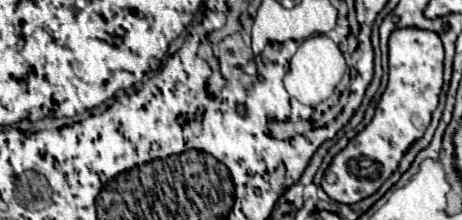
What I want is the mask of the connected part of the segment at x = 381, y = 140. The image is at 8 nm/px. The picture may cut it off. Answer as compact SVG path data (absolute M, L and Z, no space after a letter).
M399 28L389 38L389 82L369 126L359 132L325 170L321 188L335 202L353 204L373 196L399 168L403 154L423 138L443 86L443 44L435 32Z

